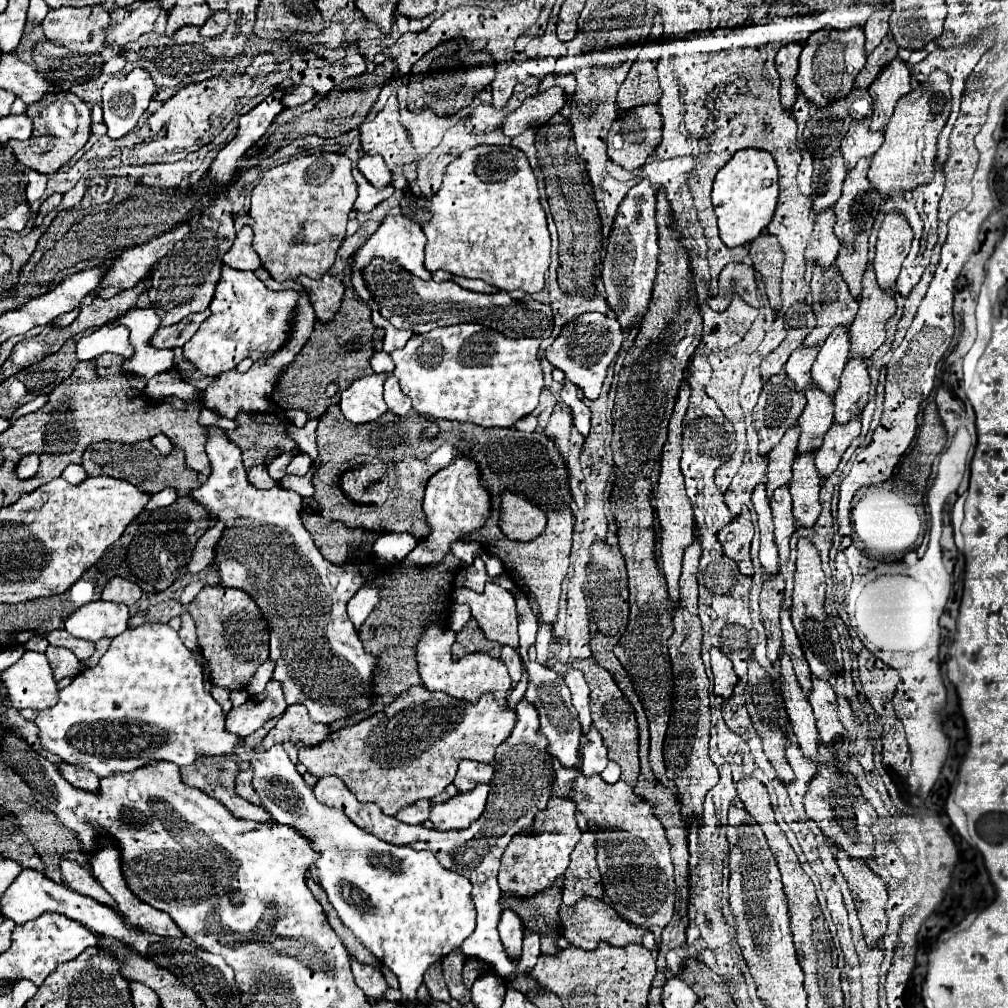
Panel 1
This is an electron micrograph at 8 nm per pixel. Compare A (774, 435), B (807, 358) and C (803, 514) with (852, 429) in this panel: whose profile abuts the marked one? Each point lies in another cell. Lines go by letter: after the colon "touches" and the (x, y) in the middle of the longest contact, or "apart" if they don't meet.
A: apart
B: apart
C: touches (816, 468)

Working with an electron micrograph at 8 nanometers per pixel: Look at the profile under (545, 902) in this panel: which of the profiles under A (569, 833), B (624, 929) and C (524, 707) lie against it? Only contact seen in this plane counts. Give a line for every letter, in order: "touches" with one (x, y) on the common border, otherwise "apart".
A: touches (535, 893)
B: touches (559, 919)
C: touches (521, 922)

